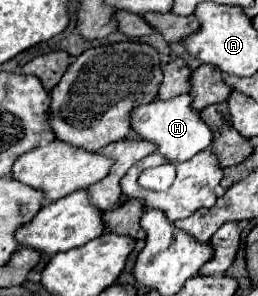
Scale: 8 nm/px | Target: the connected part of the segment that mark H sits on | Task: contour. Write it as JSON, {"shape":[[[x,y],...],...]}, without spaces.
{"shape":[[[189,94],[175,96],[171,100],[153,100],[131,112],[131,126],[143,140],[157,144],[157,150],[171,162],[183,162],[193,158],[197,152],[205,150],[213,142],[211,128],[201,120],[201,112],[191,106],[193,98]]]}

